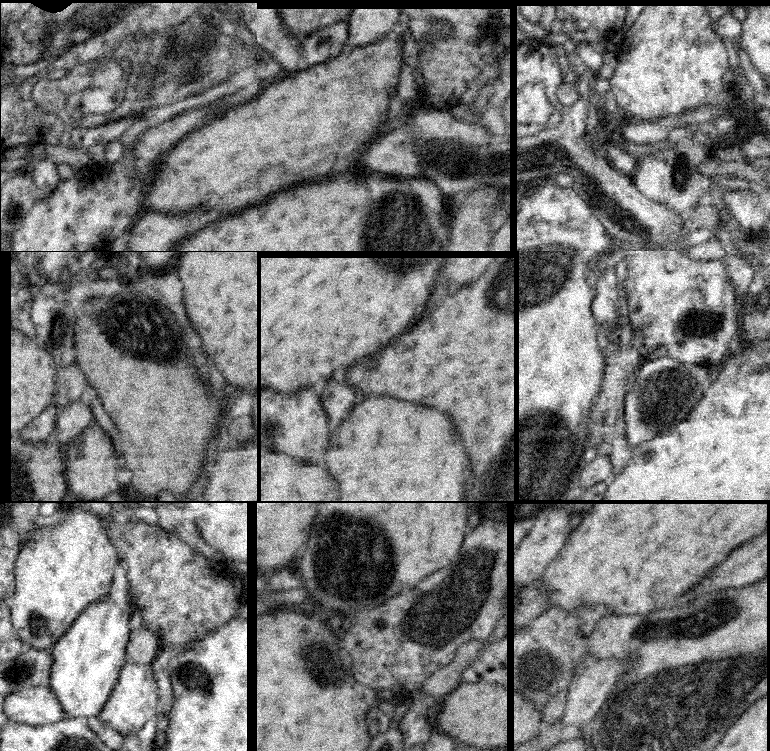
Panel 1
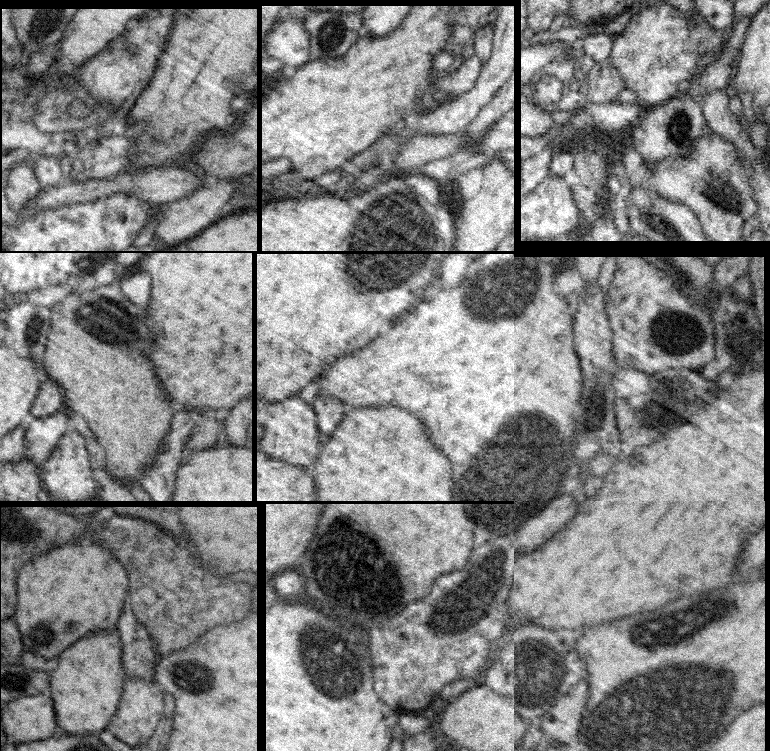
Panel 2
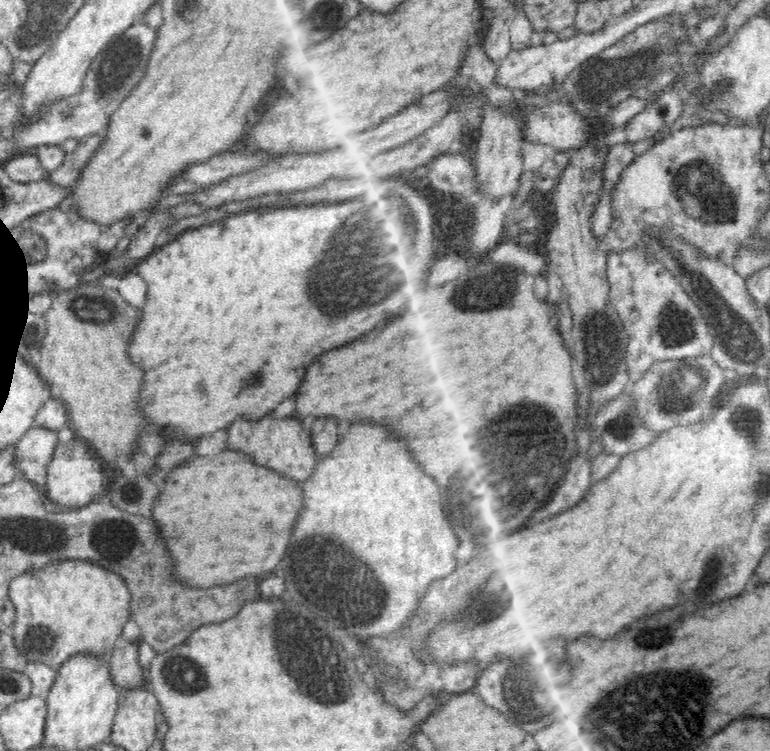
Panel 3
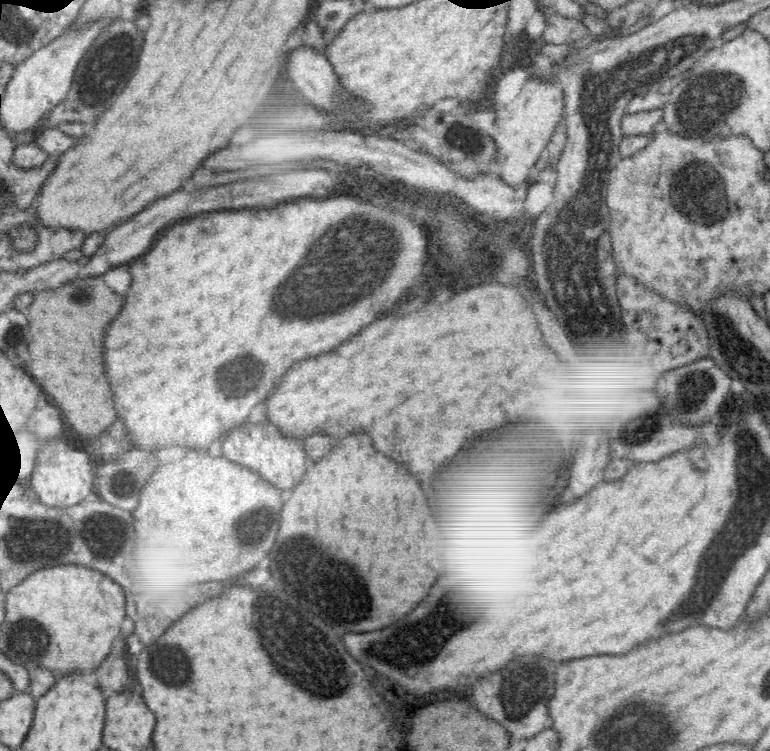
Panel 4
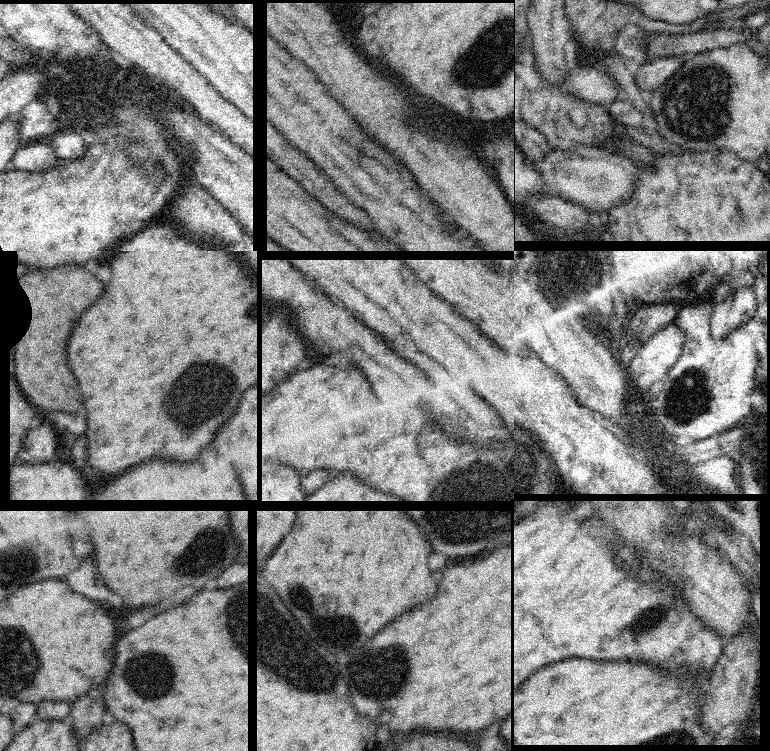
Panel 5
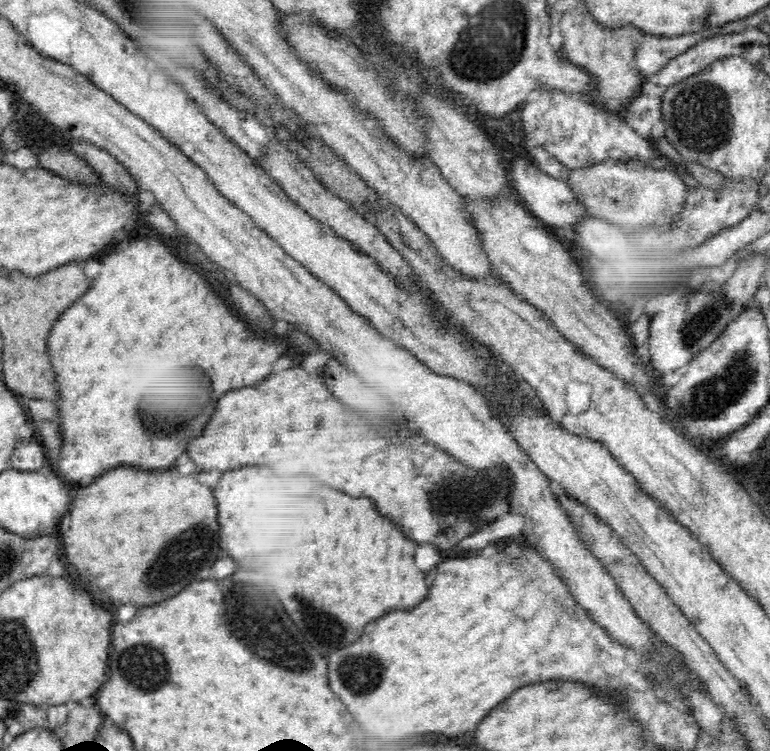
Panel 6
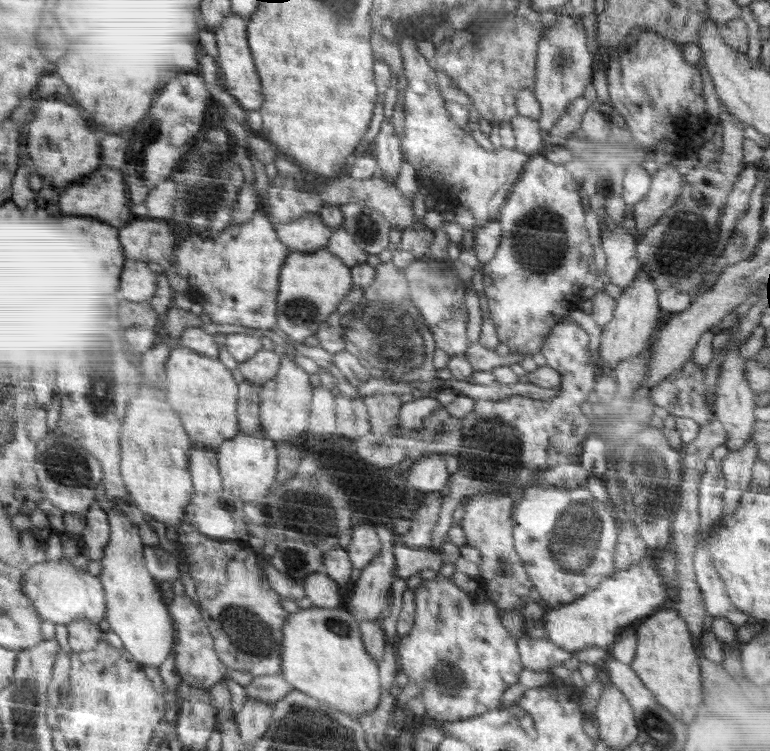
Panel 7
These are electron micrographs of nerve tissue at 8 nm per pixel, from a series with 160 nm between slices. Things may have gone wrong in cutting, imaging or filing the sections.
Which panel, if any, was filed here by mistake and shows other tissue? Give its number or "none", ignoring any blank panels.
7

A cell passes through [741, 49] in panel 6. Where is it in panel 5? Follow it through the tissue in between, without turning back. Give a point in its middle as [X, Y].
[654, 74]

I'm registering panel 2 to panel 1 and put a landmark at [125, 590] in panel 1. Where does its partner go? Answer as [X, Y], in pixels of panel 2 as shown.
[135, 594]

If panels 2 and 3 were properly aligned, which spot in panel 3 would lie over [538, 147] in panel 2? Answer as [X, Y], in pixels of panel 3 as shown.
[527, 151]

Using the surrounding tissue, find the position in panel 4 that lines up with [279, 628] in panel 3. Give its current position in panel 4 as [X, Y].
[276, 622]

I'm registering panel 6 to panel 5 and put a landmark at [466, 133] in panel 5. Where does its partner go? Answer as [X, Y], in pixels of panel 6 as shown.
[461, 128]

